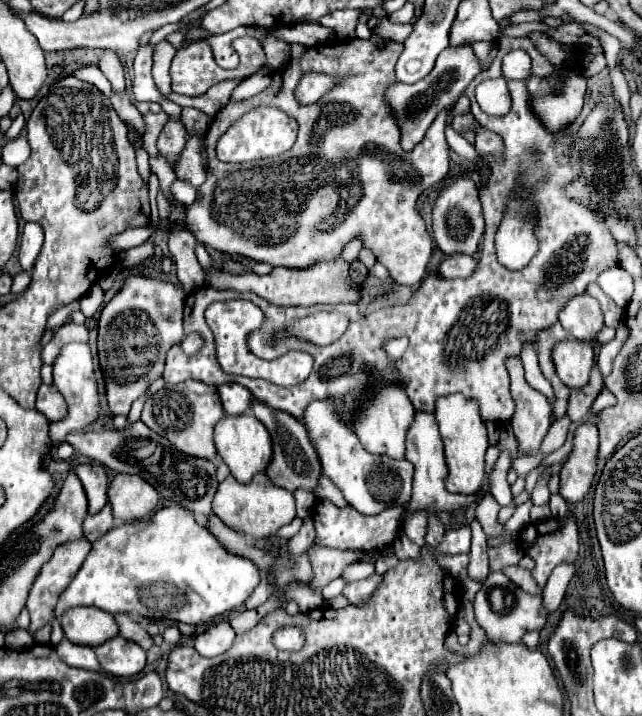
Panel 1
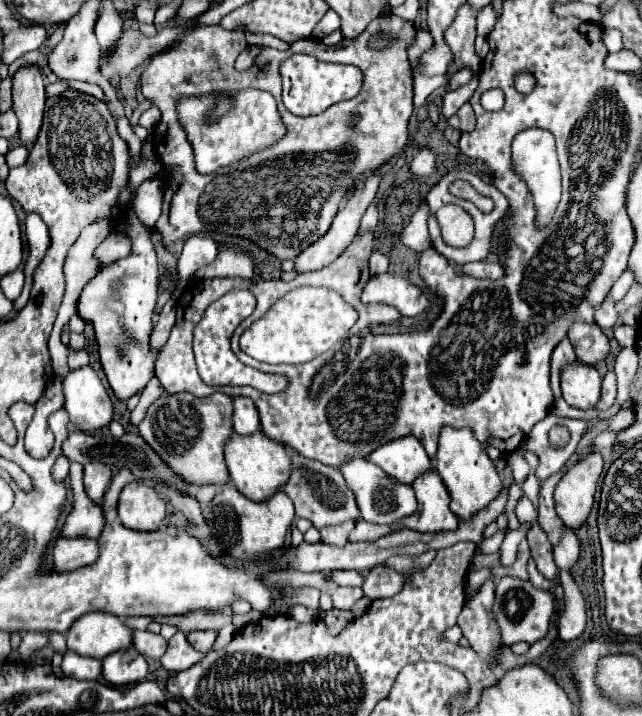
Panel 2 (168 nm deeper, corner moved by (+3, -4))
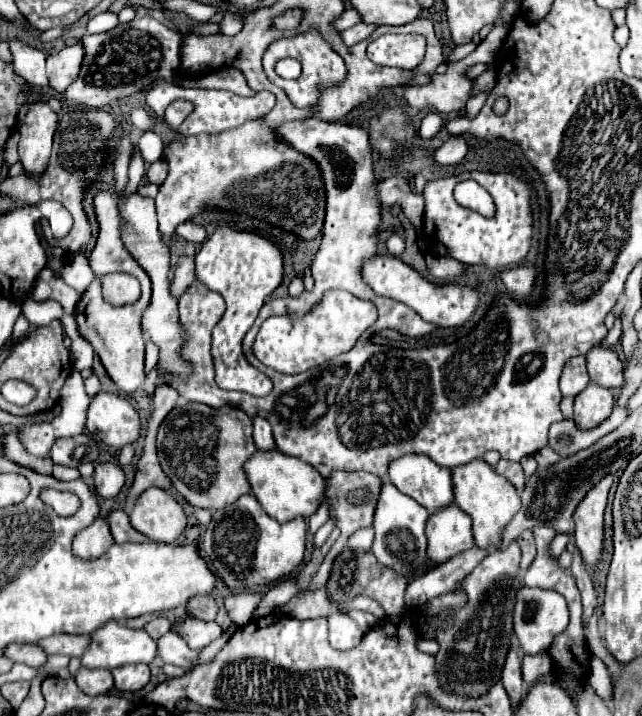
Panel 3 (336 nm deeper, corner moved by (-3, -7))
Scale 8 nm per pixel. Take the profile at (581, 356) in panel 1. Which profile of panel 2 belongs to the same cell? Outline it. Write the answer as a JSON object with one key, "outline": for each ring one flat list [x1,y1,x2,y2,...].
{"outline":[[568,364,562,370,562,396,572,408,588,410,600,400,600,374,594,366]]}

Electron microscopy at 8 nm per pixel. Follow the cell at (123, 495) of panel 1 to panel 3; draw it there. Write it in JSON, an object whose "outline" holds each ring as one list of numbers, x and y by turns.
{"outline":[[146,489,130,511,130,523,152,541,174,543,186,527,186,515,172,493]]}

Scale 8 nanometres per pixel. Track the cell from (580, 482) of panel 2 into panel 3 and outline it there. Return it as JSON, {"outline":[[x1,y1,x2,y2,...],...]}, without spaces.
{"outline":[[606,475,586,493,586,497,578,503,572,515,576,523,574,541,576,541,576,547,582,551,582,557,586,559,588,567,594,567,600,559,602,527,604,527,602,519,604,519,610,487,612,487,612,475]]}

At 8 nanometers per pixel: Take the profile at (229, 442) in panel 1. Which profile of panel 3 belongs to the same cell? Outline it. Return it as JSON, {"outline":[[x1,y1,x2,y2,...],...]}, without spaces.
{"outline":[[278,449,256,451,244,463,244,473,250,481,250,489,252,489,250,493,258,499,262,509,280,523,286,523,286,521,294,519,296,515,310,517,322,503,324,477,318,471,314,471,314,467,304,463,302,459,284,455]]}

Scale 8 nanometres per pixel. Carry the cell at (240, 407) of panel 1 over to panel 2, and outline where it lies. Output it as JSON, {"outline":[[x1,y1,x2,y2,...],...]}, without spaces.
{"outline":[[234,398,234,430,236,434,254,434,260,428,260,418,250,398]]}

